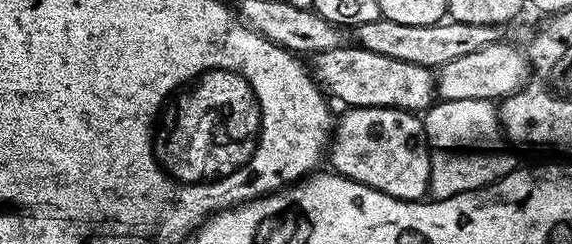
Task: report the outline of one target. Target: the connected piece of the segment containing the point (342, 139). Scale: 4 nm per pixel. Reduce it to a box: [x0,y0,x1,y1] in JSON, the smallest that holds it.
[327,108,431,201]

